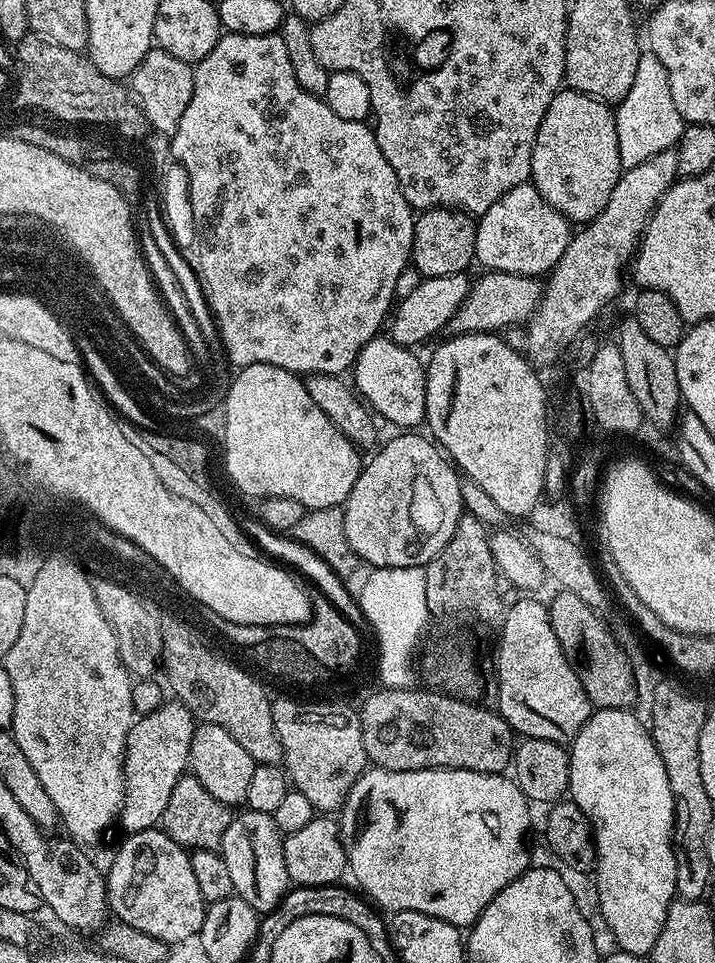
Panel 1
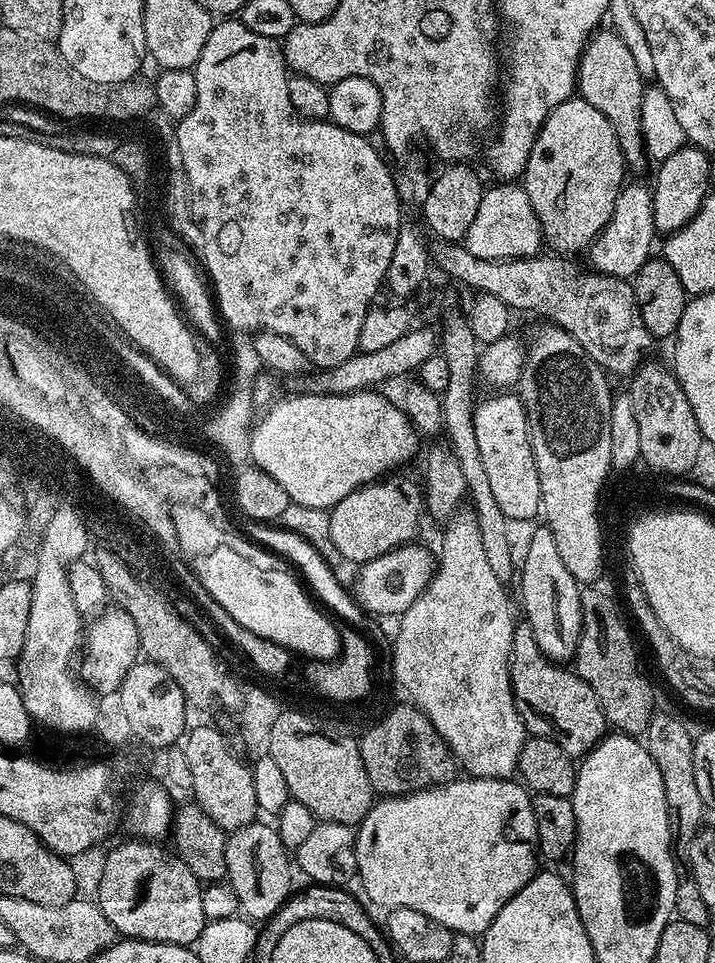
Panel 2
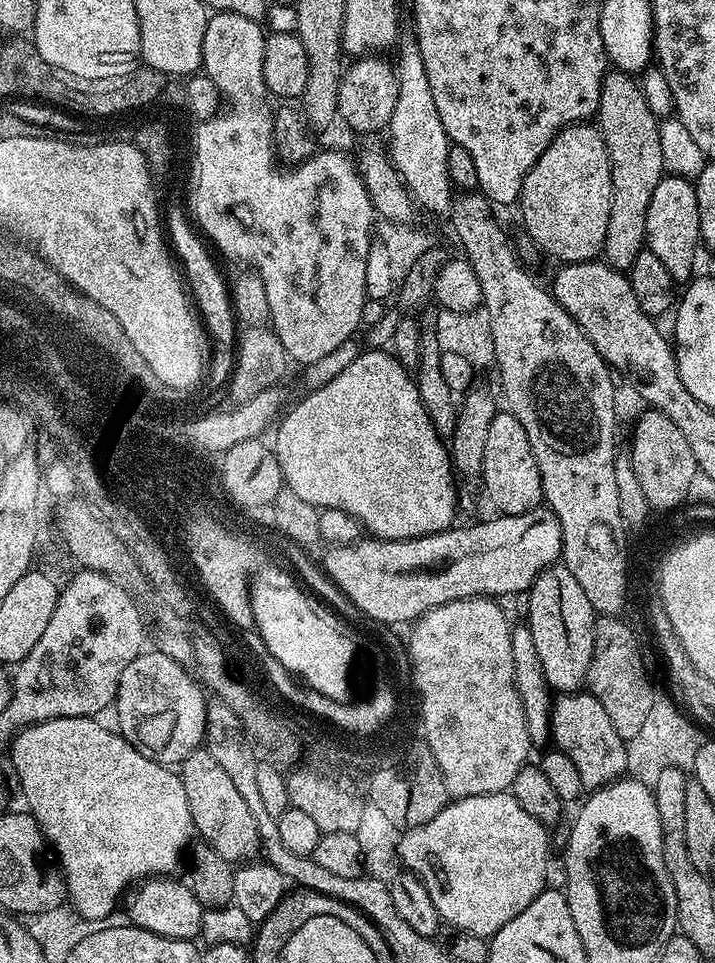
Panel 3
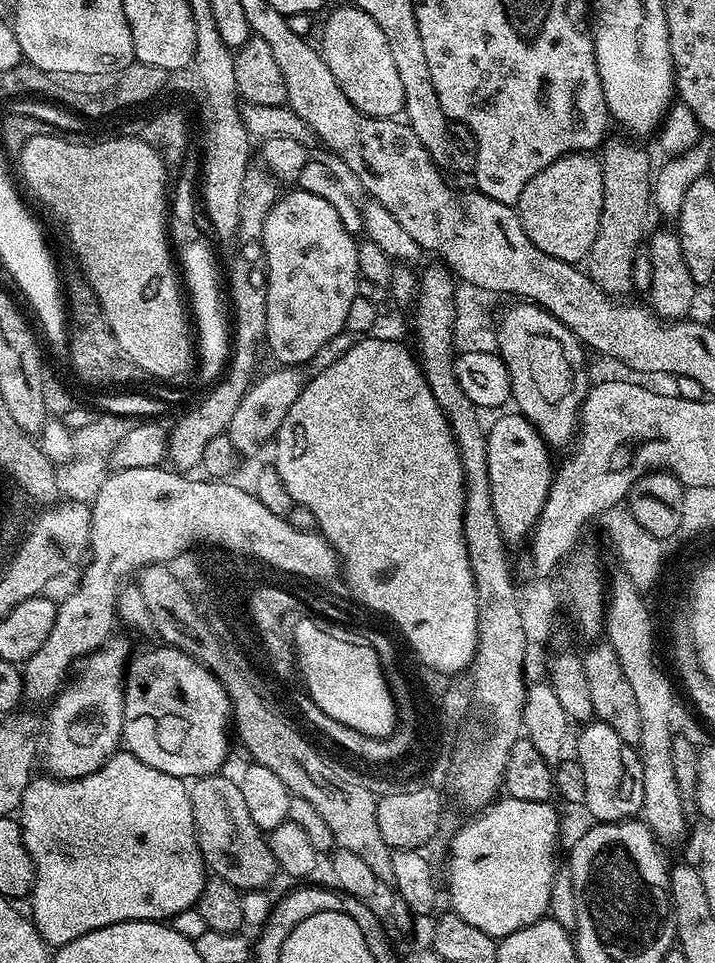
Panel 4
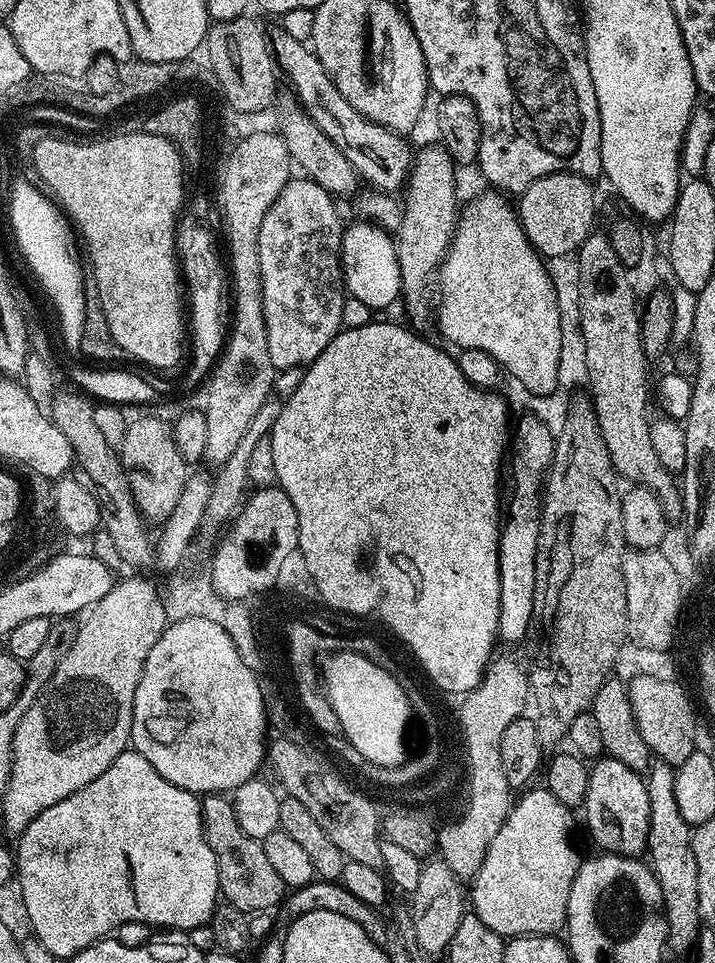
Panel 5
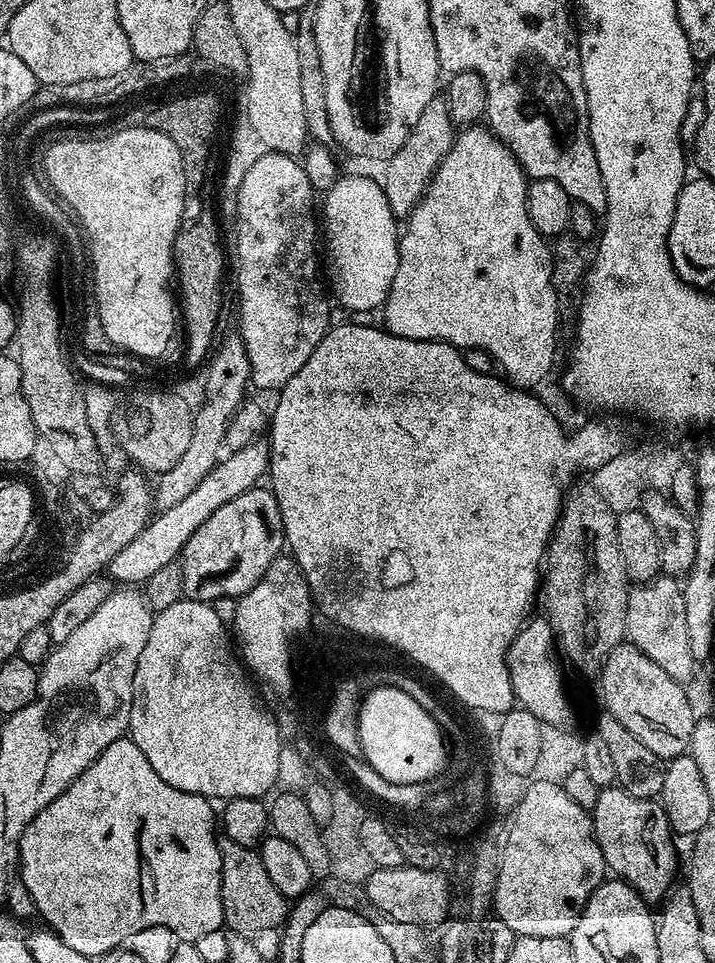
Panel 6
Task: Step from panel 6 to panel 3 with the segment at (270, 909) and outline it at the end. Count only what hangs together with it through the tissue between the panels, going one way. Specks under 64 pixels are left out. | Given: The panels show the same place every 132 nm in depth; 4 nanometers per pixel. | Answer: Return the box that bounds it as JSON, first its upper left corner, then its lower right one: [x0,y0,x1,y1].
[178,750,261,862]

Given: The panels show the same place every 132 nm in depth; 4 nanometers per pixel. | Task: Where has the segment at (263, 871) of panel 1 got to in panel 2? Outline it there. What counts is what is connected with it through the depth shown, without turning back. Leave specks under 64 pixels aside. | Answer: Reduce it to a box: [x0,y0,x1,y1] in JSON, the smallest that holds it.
[226,822,292,922]

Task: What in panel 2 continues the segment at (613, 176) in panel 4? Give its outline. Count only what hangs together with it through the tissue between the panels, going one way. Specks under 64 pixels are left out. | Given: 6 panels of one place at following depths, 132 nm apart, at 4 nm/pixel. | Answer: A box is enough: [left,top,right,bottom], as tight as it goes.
[576,30,650,169]

